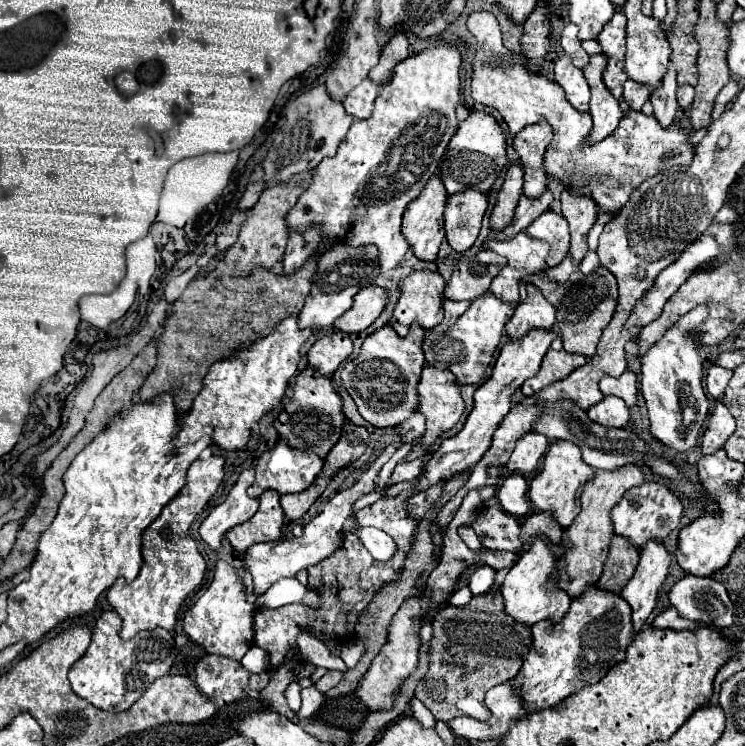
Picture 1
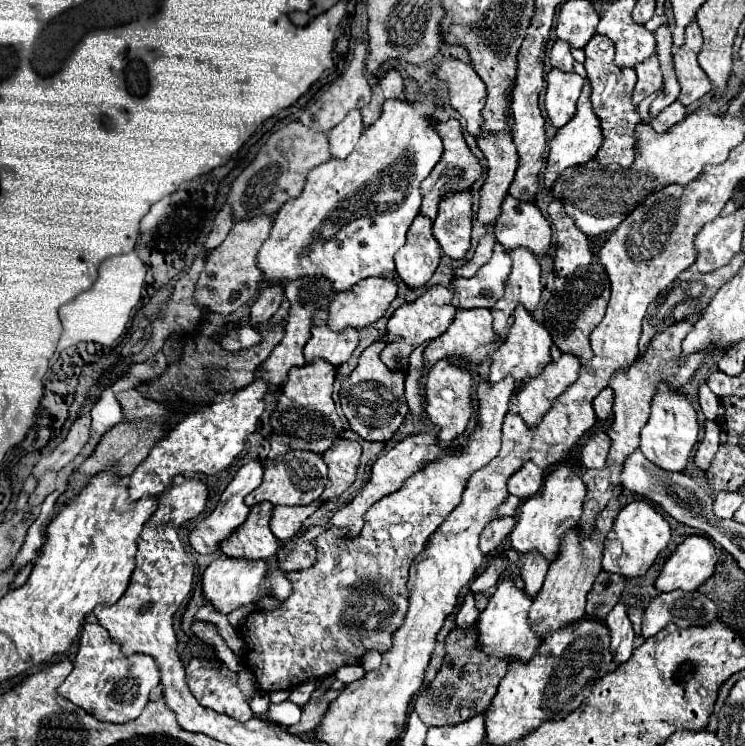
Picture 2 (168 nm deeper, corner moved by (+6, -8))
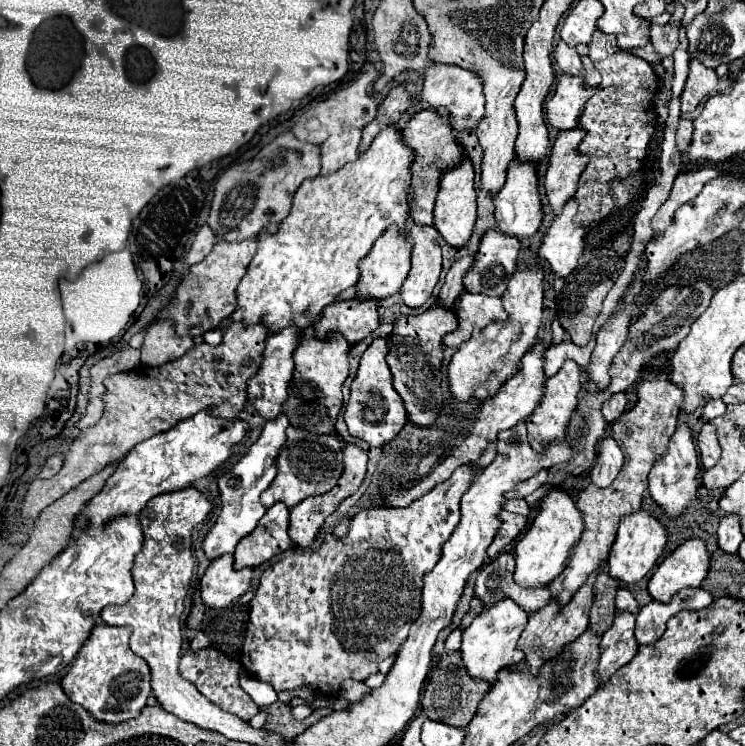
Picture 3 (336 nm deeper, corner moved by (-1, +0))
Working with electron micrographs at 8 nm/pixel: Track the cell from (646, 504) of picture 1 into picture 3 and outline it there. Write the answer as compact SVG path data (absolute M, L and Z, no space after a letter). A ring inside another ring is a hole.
M645 510L633 512L629 516L623 516L619 522L617 538L613 542L613 548L609 552L607 560L607 570L615 580L621 580L625 584L635 584L639 582L659 560L663 554L663 546L667 542L667 532L665 528Z

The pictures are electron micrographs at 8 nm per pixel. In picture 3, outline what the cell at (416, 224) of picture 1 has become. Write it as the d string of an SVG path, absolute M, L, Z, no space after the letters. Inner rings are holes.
M411 226L407 238L413 242L413 252L411 270L407 280L403 282L401 296L409 308L419 308L429 300L441 274L439 232L435 232L433 226Z

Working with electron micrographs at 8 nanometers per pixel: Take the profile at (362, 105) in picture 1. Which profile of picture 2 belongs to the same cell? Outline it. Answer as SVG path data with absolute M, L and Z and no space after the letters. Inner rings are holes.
M350 110L344 120L340 124L336 124L330 132L328 132L328 138L330 138L330 146L332 146L332 156L334 158L344 158L348 156L354 146L358 144L360 140L360 134L362 134L364 126L362 126L362 116L360 116L360 110Z

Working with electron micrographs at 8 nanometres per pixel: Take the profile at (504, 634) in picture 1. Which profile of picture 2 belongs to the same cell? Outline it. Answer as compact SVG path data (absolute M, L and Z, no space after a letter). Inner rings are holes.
M476 622L466 628L452 628L446 636L446 656L444 662L432 680L432 684L422 690L414 700L414 710L420 716L420 720L426 726L452 726L468 720L470 716L476 716L480 712L486 712L492 698L498 692L500 680L506 676L510 660L484 654L478 636L476 636Z

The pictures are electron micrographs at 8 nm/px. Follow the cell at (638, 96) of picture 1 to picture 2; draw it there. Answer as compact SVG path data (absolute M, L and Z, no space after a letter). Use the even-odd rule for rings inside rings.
M656 54L652 56L652 60L638 64L634 70L636 70L636 76L638 76L638 82L636 82L634 92L632 92L632 102L638 104L644 98L648 98L650 94L658 92L660 86L662 86L660 68L656 68Z

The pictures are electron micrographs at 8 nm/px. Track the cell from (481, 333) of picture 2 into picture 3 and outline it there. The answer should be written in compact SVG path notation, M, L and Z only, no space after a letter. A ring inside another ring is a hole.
M465 290L455 300L453 312L457 316L459 326L455 332L451 332L443 338L445 346L459 346L471 338L471 332L475 328L485 328L489 322L505 316L503 306L501 306L501 298L471 294Z

